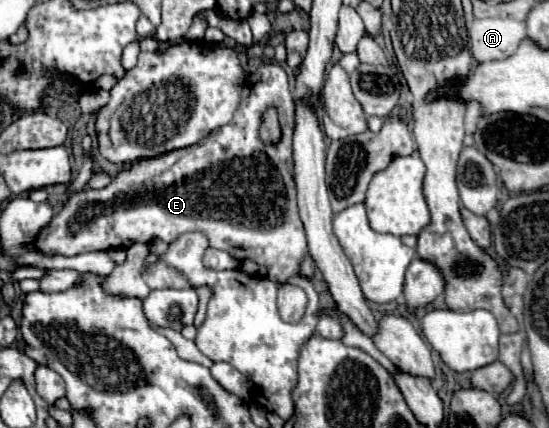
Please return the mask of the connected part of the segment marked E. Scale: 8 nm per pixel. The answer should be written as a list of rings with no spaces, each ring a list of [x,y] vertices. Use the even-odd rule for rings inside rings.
[[[263,64],[257,72],[249,74],[245,80],[245,90],[241,104],[233,116],[233,122],[213,130],[207,138],[203,138],[197,146],[189,146],[177,150],[175,156],[179,160],[171,166],[171,158],[161,156],[155,160],[141,160],[135,162],[129,170],[119,172],[113,182],[103,190],[85,188],[81,192],[73,192],[63,208],[53,216],[53,220],[37,234],[35,250],[45,256],[77,256],[85,252],[109,250],[109,248],[129,248],[131,242],[151,242],[159,238],[163,242],[173,242],[177,236],[201,230],[209,236],[211,248],[225,250],[233,254],[237,260],[251,258],[257,264],[267,266],[269,278],[281,282],[277,294],[277,308],[279,316],[285,322],[299,322],[307,308],[307,294],[299,288],[289,284],[291,276],[299,276],[299,266],[307,254],[307,240],[305,230],[297,212],[297,190],[293,180],[293,162],[291,162],[291,134],[295,128],[295,104],[289,90],[289,80],[285,70],[279,64]],[[267,106],[277,106],[279,110],[279,124],[283,130],[281,142],[277,144],[263,144],[259,140],[259,124],[261,114]]]

